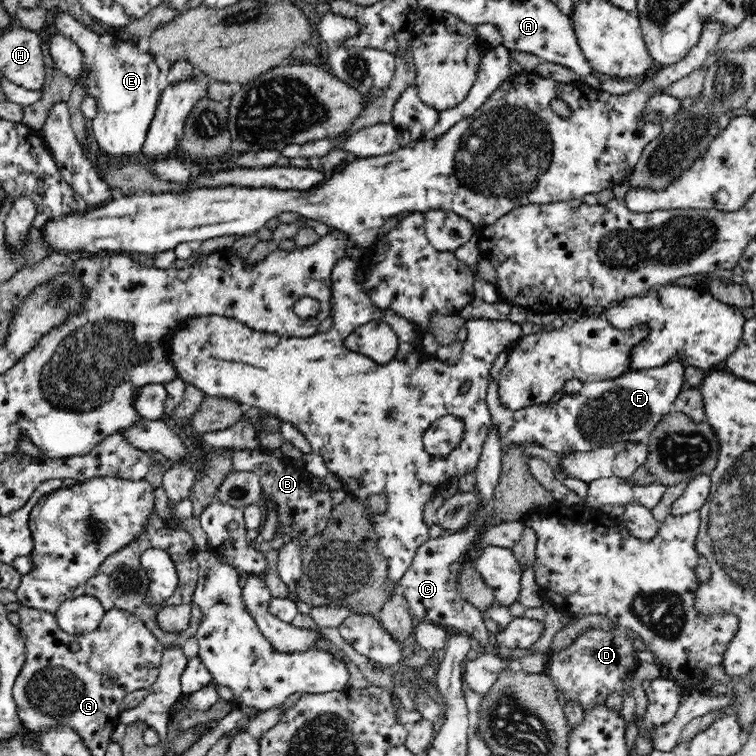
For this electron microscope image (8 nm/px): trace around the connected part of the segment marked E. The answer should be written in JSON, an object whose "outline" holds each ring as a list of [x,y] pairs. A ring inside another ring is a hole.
{"outline":[[[63,6],[59,7],[54,12],[54,26],[81,49],[86,63],[88,94],[96,99],[98,112],[92,120],[92,130],[98,148],[110,156],[138,154],[145,143],[160,98],[156,85],[160,68],[154,56],[150,52],[140,52],[137,45],[130,44],[126,37],[109,28],[96,31],[84,26]]]}

